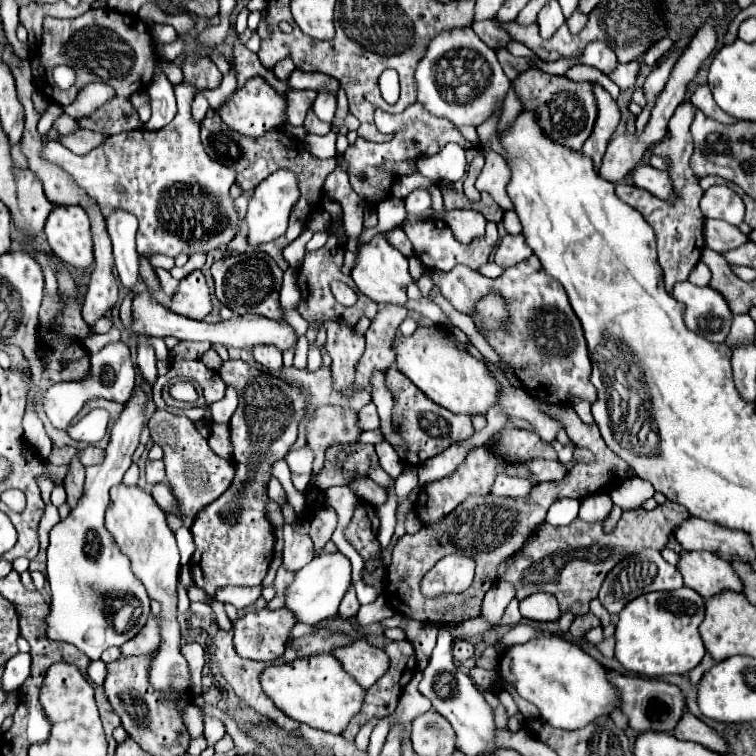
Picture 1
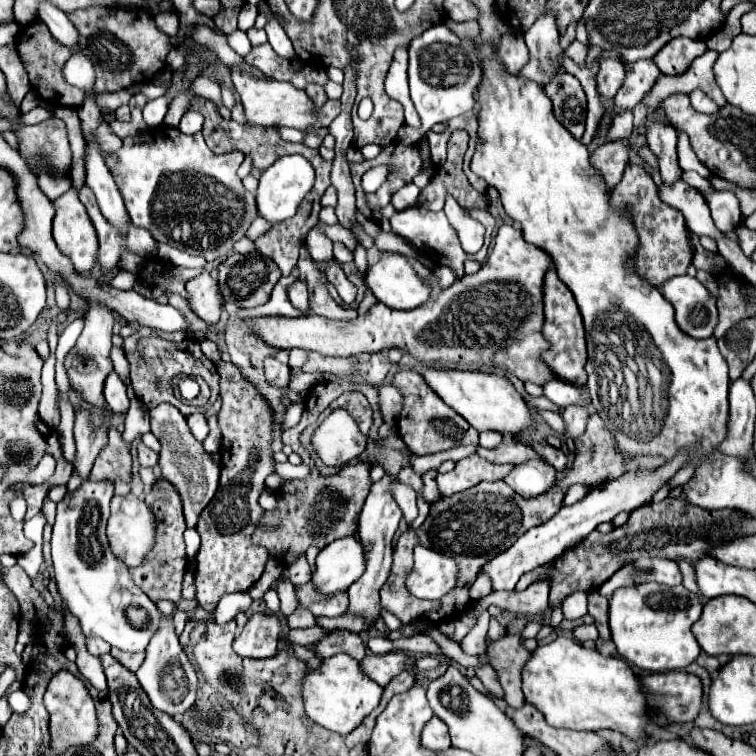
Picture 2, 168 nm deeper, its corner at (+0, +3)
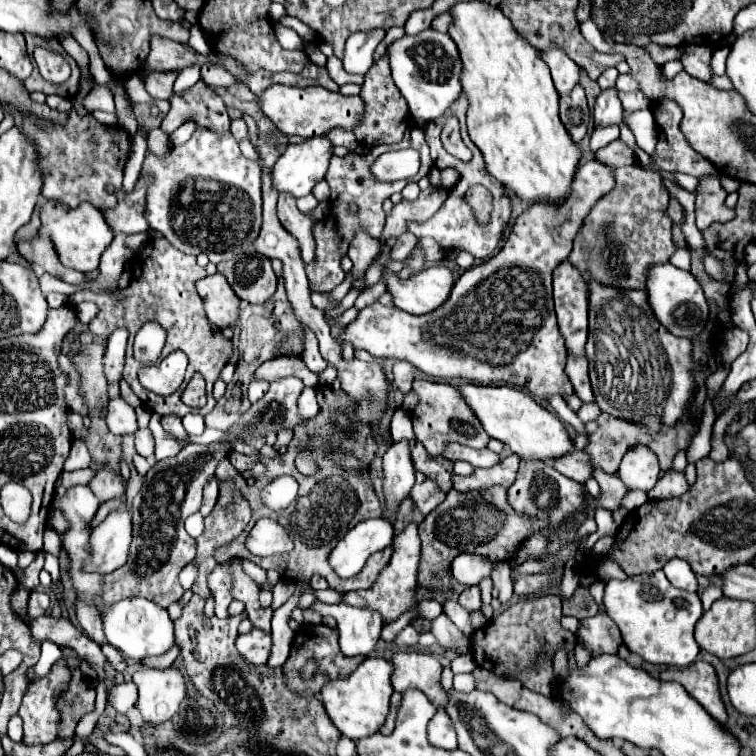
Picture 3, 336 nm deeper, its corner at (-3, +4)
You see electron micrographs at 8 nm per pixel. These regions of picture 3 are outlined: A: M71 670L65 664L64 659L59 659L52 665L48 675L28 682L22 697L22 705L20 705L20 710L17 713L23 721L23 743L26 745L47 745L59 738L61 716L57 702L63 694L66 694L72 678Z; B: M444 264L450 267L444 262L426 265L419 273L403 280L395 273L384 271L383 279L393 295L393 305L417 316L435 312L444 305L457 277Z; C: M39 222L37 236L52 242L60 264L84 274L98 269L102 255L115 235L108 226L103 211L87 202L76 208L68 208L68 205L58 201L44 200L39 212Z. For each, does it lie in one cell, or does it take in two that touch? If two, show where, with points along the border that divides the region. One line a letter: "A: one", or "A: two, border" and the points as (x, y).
A: one
B: one
C: one

